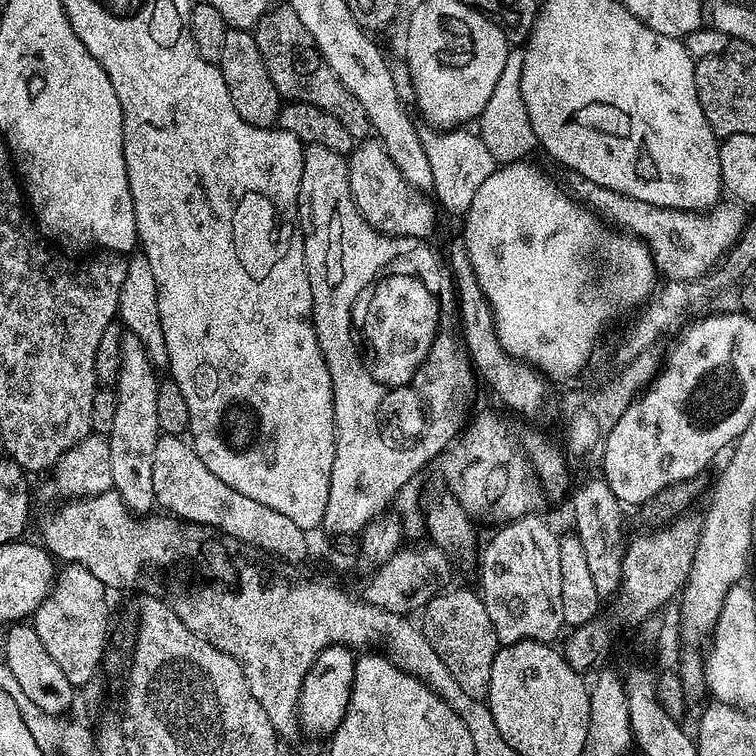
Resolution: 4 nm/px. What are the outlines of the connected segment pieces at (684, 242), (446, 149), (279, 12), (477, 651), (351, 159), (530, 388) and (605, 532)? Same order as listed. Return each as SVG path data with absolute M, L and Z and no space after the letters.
M577 172L567 178L566 191L572 199L596 213L605 225L647 244L656 271L664 280L696 280L708 275L736 245L746 223L745 213L740 213L732 202L721 202L706 212L683 212L650 206L650 202L638 202L638 198L618 194L618 190L606 190L606 186L598 186L598 182L590 182L590 178L582 178Z
M427 121L416 123L416 133L422 145L422 150L429 159L432 178L432 190L436 192L437 203L452 214L462 216L468 212L470 203L474 200L474 193L496 172L498 167L496 159L486 149L480 136L468 128L451 130L437 129Z
M287 2L271 8L256 24L254 35L258 50L262 50L262 62L266 62L266 70L270 70L270 79L274 81L281 101L293 100L318 106L334 114L334 118L338 118L338 122L350 130L352 137L364 138L369 135L370 125L366 110L362 110L362 102L358 102L358 98L354 98L354 94L350 94L350 90L338 82L334 70L330 70L322 58L314 38L310 38L310 30L302 26L298 14L294 14Z
M456 588L453 592L444 590L423 607L422 616L424 616L422 627L426 638L430 642L430 646L434 646L438 658L442 658L446 670L450 670L450 674L454 676L454 682L458 682L458 686L462 686L462 690L466 690L466 694L470 694L470 698L484 700L490 686L490 666L494 666L496 651L502 645L496 636L494 622L490 622L490 614L486 614L483 600L473 589L472 592L468 588Z
M361 139L349 153L347 161L351 196L370 227L387 236L431 237L436 228L437 205L431 199L428 201L421 189L409 186L379 139Z
M456 242L452 253L446 256L446 263L452 274L454 299L458 305L458 328L462 333L462 346L474 365L475 371L500 395L500 400L508 408L513 408L520 416L536 416L548 400L549 381L530 364L516 360L498 342L496 323L490 302L478 284L474 266L470 264L470 254L463 243Z
M603 478L588 480L572 496L572 520L576 523L574 534L582 542L582 552L586 554L586 562L592 575L594 586L598 586L598 594L602 598L615 597L620 591L622 582L622 560L626 547L624 536L625 505L610 490Z

